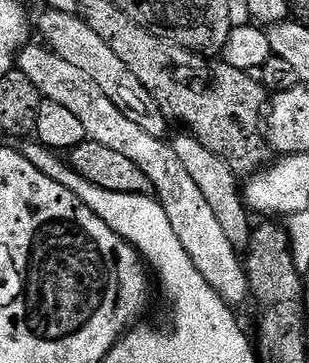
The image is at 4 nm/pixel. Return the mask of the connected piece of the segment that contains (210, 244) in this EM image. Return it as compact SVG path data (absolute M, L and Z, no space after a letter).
M28 43L17 54L17 69L37 87L40 98L61 103L85 127L88 138L97 143L105 143L105 147L125 155L132 163L137 163L141 171L145 171L145 179L149 179L154 196L161 203L165 215L169 215L169 224L177 239L181 239L181 247L185 247L185 255L193 259L193 267L201 271L205 283L213 287L213 291L232 307L240 307L249 301L247 287L247 270L244 262L237 254L237 246L229 243L225 231L221 231L221 223L217 223L217 215L209 208L205 195L197 183L185 171L181 159L177 159L177 151L164 138L149 135L149 131L141 131L133 119L121 115L113 102L106 97L105 91L90 81L84 73L73 67L73 63L65 63L42 43Z

